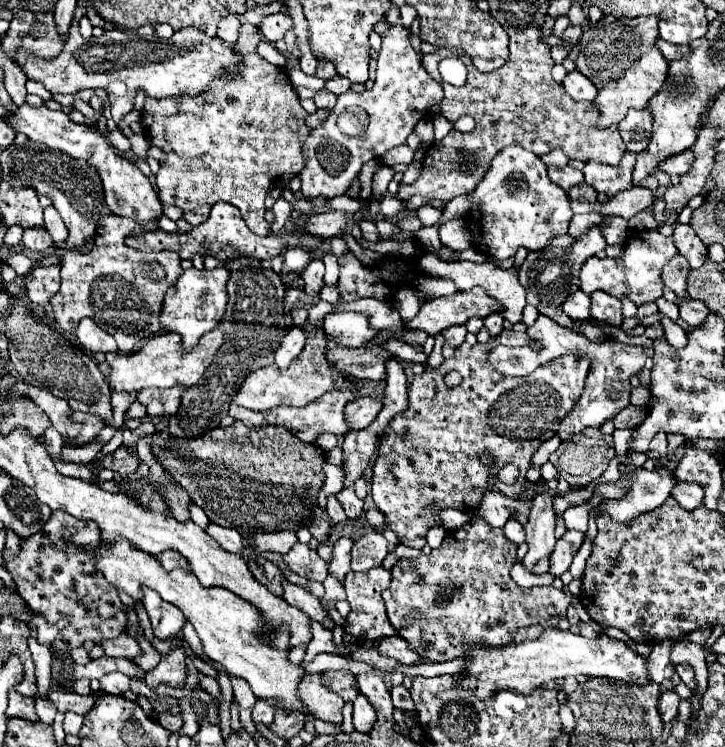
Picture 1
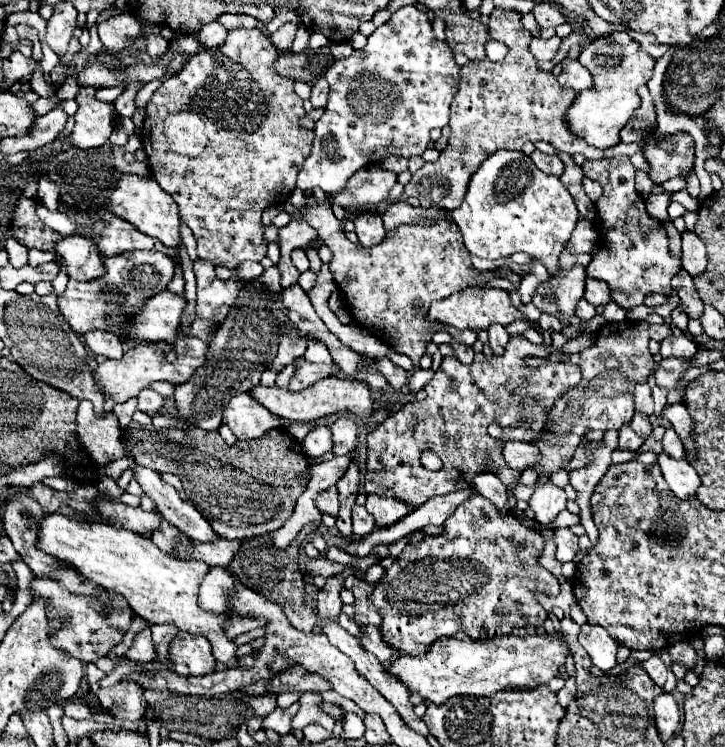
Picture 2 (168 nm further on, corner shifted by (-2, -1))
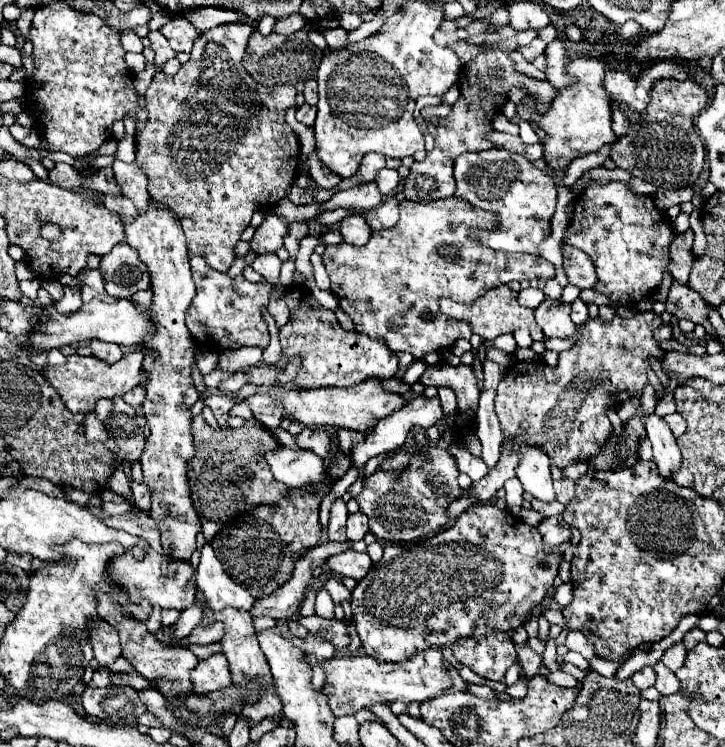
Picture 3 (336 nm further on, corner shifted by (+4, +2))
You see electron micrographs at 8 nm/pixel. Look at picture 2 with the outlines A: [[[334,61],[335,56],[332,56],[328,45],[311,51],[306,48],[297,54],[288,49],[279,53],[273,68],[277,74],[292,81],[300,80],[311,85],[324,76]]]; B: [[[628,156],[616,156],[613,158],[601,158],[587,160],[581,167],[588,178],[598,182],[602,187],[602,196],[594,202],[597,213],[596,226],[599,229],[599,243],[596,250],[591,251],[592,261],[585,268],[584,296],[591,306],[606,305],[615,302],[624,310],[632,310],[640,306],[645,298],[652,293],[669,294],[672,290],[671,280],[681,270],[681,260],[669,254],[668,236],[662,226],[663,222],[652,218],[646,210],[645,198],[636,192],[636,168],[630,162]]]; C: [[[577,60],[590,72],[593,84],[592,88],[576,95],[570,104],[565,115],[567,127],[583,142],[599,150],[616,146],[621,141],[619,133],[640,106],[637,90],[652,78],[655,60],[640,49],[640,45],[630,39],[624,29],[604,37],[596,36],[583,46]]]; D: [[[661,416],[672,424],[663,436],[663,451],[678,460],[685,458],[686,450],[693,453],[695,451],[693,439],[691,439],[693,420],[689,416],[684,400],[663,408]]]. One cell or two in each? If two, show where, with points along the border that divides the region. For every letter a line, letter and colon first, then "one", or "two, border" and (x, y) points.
A: one
B: two, border (586, 275), (601, 279), (609, 289), (611, 300)
C: one
D: two, border (670, 427), (675, 430), (686, 449)

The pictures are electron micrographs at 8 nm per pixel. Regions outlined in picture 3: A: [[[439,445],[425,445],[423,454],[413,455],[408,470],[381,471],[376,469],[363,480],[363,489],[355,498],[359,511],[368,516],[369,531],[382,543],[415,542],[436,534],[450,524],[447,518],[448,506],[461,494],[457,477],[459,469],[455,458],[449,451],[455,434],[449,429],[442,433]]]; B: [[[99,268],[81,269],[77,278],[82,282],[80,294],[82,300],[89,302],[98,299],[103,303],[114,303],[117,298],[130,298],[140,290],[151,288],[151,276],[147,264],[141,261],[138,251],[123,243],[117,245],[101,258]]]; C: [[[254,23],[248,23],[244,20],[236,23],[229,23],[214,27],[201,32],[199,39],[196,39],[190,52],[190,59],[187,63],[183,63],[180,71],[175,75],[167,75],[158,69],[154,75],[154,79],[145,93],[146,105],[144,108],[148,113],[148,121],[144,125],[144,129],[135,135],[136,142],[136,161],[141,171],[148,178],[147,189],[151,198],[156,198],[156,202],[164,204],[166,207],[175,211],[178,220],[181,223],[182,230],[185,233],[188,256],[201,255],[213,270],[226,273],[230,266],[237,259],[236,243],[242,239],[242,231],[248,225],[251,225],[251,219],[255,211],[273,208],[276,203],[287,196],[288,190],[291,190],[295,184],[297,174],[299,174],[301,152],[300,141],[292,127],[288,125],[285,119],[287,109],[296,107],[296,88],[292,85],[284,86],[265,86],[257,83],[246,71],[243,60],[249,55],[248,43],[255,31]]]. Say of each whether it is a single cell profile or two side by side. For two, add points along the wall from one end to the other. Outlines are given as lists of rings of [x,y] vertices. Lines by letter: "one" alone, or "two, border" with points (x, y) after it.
A: one
B: two, border (99, 268), (104, 282), (104, 289), (116, 298)
C: one

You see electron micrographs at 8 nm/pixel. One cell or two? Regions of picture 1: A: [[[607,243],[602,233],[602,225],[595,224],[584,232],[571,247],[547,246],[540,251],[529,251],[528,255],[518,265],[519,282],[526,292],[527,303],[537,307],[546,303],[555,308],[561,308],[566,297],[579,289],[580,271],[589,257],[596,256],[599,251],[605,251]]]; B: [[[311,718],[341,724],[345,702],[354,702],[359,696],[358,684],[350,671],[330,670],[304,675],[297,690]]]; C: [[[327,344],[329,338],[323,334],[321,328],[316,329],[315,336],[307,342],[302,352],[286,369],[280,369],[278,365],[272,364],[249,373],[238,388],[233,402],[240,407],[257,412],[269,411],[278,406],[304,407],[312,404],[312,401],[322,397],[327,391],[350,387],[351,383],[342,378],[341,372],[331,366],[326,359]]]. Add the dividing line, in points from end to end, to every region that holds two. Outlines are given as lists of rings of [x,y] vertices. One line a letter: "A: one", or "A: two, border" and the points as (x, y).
A: one
B: two, border (321, 673), (322, 681), (337, 692), (345, 701)
C: one

